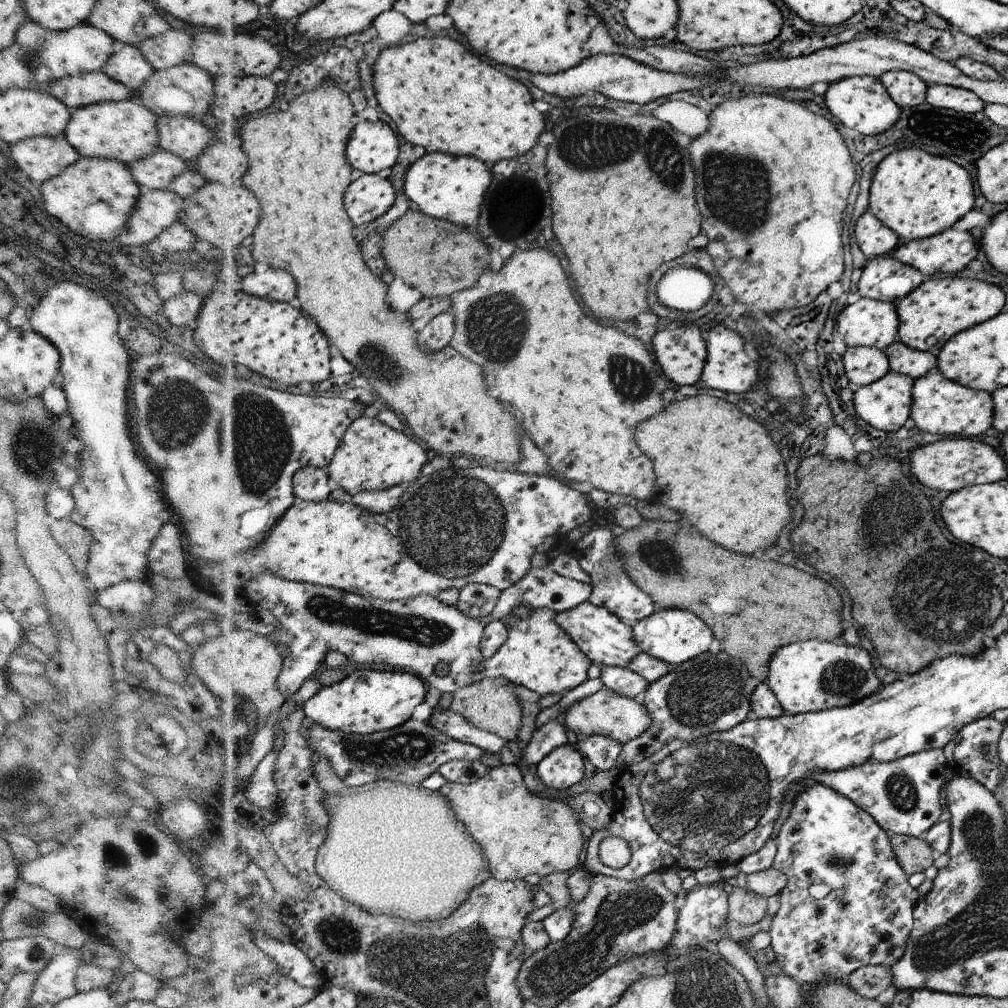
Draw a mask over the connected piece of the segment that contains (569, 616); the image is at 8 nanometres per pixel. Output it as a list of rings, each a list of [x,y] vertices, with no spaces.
[[[589,600],[579,604],[575,609],[558,613],[555,621],[571,635],[580,650],[598,666],[624,668],[635,661],[635,658],[641,653],[640,647],[635,641],[634,630],[607,607],[596,606]]]

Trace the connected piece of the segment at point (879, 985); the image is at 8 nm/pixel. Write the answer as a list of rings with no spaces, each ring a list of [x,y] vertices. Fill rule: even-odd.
[[[866,965],[856,969],[845,979],[845,983],[852,987],[860,996],[875,999],[880,992],[884,992],[893,984],[894,975],[891,967],[884,965]]]

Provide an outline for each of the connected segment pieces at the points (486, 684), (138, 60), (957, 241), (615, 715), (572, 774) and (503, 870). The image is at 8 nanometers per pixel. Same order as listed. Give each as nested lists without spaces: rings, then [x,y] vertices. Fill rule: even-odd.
[[[483,677],[472,686],[461,688],[455,693],[450,708],[465,716],[472,726],[489,733],[494,733],[503,741],[513,741],[517,738],[521,722],[521,704],[515,689],[508,679]]]
[[[124,45],[104,63],[103,71],[131,90],[139,90],[154,72],[137,45]]]
[[[950,228],[943,233],[926,237],[922,240],[901,242],[891,255],[905,265],[910,265],[923,271],[923,274],[929,277],[936,274],[936,272],[944,272],[944,274],[960,272],[960,270],[964,270],[968,266],[968,262],[976,254],[978,254],[978,248],[974,244],[972,234],[968,231]]]
[[[605,686],[597,693],[570,705],[565,712],[564,722],[570,732],[579,736],[608,735],[624,744],[646,732],[651,726],[652,718],[644,704],[638,704],[635,699],[611,691]]]
[[[566,743],[558,749],[552,749],[546,757],[536,765],[536,774],[548,789],[556,791],[568,790],[585,776],[590,767],[581,752],[572,744]]]
[[[516,764],[492,767],[481,779],[469,785],[448,782],[440,791],[451,800],[458,818],[464,822],[475,841],[483,848],[490,874],[495,879],[513,881],[523,879],[528,874],[538,874],[543,877],[555,872],[571,873],[572,868],[578,864],[584,840],[574,810],[560,801],[532,794],[527,789],[523,774]]]

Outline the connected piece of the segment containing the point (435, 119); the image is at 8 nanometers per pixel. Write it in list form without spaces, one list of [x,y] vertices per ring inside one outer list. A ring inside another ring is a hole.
[[[420,37],[420,40],[416,40],[416,42],[410,42],[410,44],[404,44],[404,46],[396,46],[396,48],[388,48],[388,50],[382,51],[375,64],[375,82],[376,95],[381,108],[395,121],[399,131],[408,141],[415,144],[415,146],[418,146],[418,144],[424,146],[428,153],[442,151],[460,156],[472,155],[492,166],[495,162],[520,157],[524,153],[528,153],[528,150],[534,148],[540,132],[546,126],[544,116],[536,108],[532,108],[532,96],[528,94],[528,90],[526,90],[526,86],[522,82],[518,82],[514,78],[506,78],[504,72],[496,70],[486,60],[474,56],[462,42],[452,40],[452,38]]]

